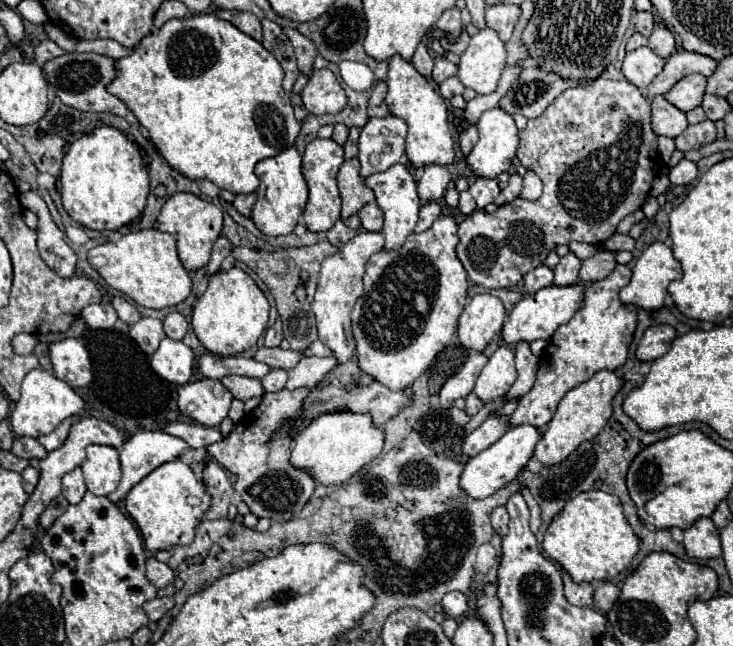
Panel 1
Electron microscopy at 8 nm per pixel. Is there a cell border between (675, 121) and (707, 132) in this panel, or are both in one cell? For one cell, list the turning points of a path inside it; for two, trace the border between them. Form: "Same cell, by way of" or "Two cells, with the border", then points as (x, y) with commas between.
Two cells, with the border (675, 139), (680, 134), (682, 134), (682, 132), (684, 132), (684, 130), (686, 130), (686, 128), (689, 125)

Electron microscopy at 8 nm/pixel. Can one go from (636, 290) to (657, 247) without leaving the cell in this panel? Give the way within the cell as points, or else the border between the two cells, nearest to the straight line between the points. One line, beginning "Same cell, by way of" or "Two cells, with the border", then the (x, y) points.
Same cell, by way of (641, 292)

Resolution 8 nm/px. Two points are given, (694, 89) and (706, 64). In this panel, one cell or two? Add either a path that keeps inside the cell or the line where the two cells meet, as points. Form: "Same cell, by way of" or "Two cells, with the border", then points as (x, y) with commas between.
Two cells, with the border (665, 95), (676, 82), (685, 78), (688, 74), (700, 73), (707, 77)

